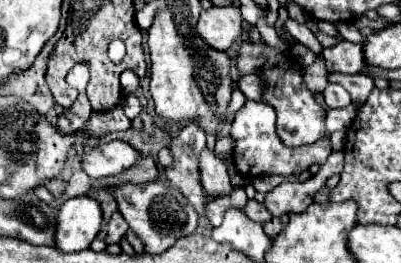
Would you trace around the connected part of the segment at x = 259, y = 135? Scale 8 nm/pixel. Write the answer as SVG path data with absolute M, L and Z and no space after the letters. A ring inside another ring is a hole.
M247 101L243 109L235 115L231 123L231 133L235 141L233 145L233 163L243 177L259 177L259 175L299 175L309 171L313 165L323 165L331 153L329 137L307 145L303 149L287 149L275 131L275 109L263 105L263 101Z

